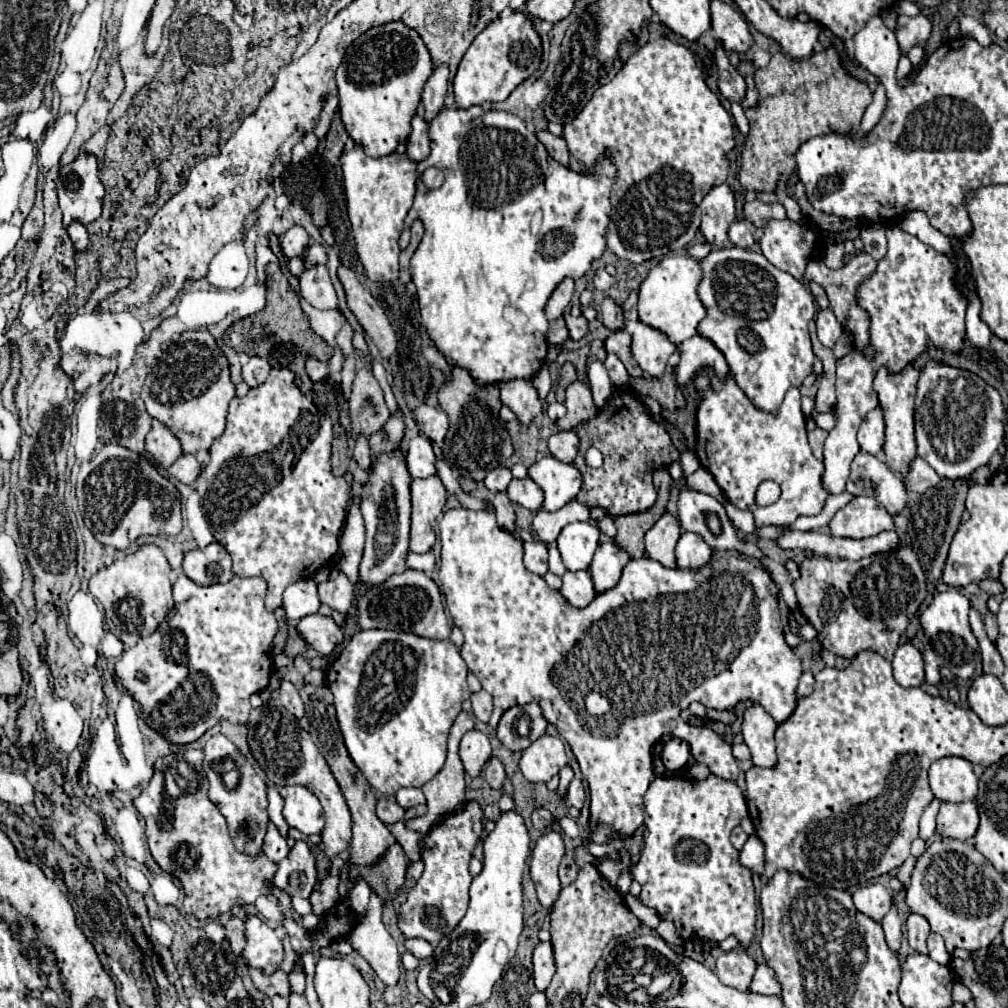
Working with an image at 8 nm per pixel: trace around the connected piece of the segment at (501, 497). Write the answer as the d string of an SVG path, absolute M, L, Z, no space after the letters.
M497 492L495 494L495 500L493 500L493 506L495 506L495 514L497 514L497 522L503 530L507 532L515 532L515 508L513 508L513 502L507 498L505 492Z

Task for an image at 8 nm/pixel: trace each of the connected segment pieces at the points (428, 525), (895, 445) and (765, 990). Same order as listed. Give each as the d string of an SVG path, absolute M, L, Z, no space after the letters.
M439 476L411 482L411 552L429 552L435 544L435 520L443 512L447 490Z
M907 366L903 372L889 376L885 370L881 370L873 382L875 392L879 394L879 404L885 416L885 446L883 446L883 458L885 464L895 472L901 480L905 480L907 472L911 470L911 462L917 456L917 444L915 444L915 428L913 428L913 398L915 398L915 386L919 380L919 372L913 366Z
M767 964L757 966L757 972L751 982L751 992L765 994L765 996L771 996L771 994L779 996L779 982L775 978L775 970L771 970Z

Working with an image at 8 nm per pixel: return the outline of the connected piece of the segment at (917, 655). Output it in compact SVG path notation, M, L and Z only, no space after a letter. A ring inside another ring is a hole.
M901 644L895 650L895 658L893 658L893 676L895 680L909 688L909 686L919 686L925 680L925 672L923 672L923 658L921 652L911 644Z

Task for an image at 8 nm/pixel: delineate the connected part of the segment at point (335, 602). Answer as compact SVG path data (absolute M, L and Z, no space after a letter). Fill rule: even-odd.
M341 572L337 580L327 580L319 584L319 600L327 604L331 610L347 614L355 600L355 586Z

